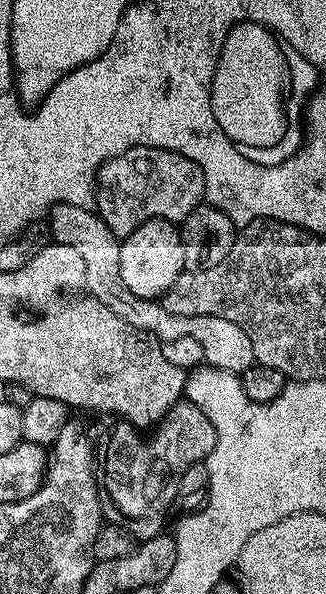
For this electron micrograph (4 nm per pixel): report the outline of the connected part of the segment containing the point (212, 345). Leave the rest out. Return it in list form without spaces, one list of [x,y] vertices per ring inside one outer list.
[[[61,202],[51,207],[49,225],[52,239],[58,245],[75,249],[85,260],[83,281],[87,293],[101,300],[109,312],[121,316],[125,324],[133,324],[133,328],[144,330],[160,343],[177,340],[180,336],[193,336],[193,340],[201,344],[204,363],[230,374],[242,375],[243,370],[256,365],[253,343],[242,328],[237,328],[237,324],[221,320],[221,316],[173,316],[173,312],[164,308],[162,301],[133,296],[133,292],[129,292],[121,280],[120,239],[116,238],[109,224],[105,224],[105,220],[101,220],[94,209]]]

